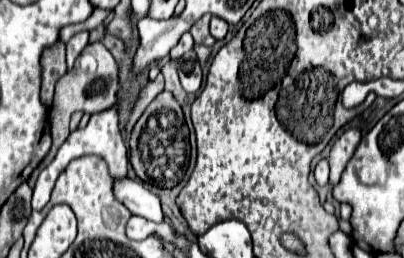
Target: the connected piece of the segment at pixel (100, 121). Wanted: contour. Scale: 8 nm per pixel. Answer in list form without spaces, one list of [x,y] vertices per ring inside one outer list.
[[[119,106],[115,108],[109,108],[105,112],[99,112],[99,114],[93,114],[89,124],[85,128],[79,128],[75,132],[69,134],[69,138],[63,142],[63,146],[59,148],[57,156],[53,158],[53,162],[41,170],[39,178],[37,178],[37,184],[35,184],[35,190],[33,190],[33,210],[41,210],[47,202],[49,202],[49,196],[51,196],[51,190],[53,190],[53,184],[57,180],[57,176],[67,168],[67,164],[73,160],[73,158],[79,158],[81,154],[99,154],[107,166],[109,166],[109,174],[115,178],[115,180],[123,180],[127,178],[127,166],[129,166],[129,150],[123,142],[123,136],[121,136],[121,128],[119,128]]]

